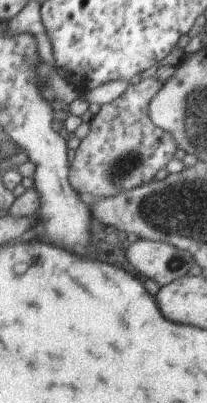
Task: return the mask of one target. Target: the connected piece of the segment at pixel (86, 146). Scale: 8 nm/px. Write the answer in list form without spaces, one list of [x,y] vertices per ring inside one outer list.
[[[153,78],[143,79],[136,85],[128,85],[119,97],[100,106],[88,123],[88,135],[80,140],[72,157],[70,183],[80,195],[88,193],[106,198],[148,184],[154,173],[170,161],[176,143],[172,143],[168,132],[155,127],[148,109],[161,86],[163,82]]]

